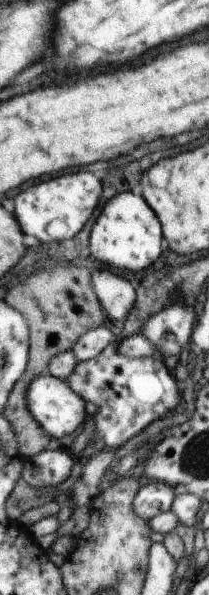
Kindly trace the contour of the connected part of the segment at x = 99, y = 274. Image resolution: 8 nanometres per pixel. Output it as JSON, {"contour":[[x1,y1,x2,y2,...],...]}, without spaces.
{"contour":[[98,268,93,272,96,296,111,319,120,324,128,318,137,301,137,290,126,278,113,274,111,269]]}

